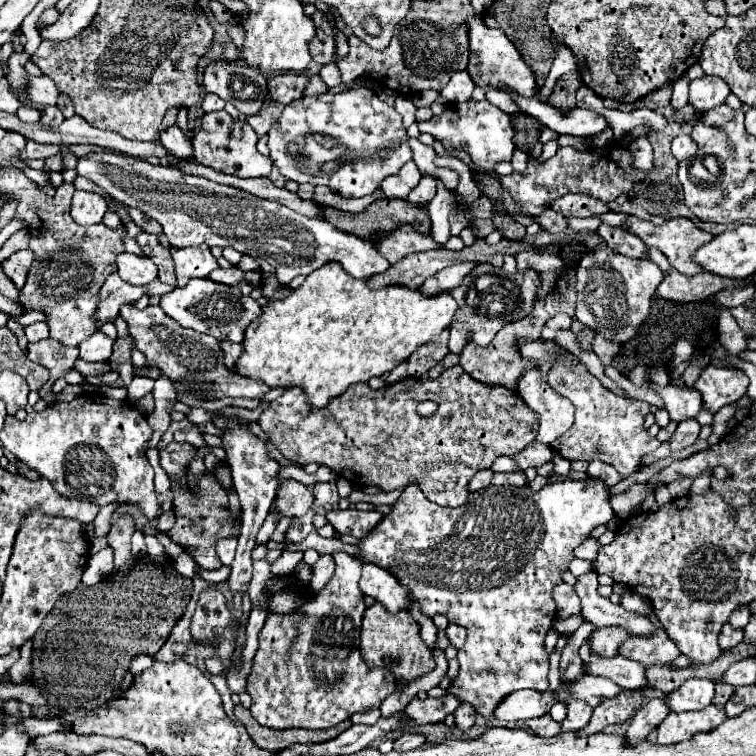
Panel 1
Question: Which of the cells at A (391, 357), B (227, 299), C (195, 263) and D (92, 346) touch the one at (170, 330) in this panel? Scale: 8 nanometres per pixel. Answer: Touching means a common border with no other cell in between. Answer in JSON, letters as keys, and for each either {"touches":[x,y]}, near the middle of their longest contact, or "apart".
{"A":{"touches":[252,379]},"B":{"touches":[186,327]},"C":"apart","D":"apart"}

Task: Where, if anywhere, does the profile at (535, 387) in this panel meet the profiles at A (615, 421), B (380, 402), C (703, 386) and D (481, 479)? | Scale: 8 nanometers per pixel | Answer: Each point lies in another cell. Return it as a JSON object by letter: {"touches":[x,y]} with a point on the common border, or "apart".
{"A":{"touches":[569,401]},"B":{"touches":[530,410]},"C":"apart","D":"apart"}

